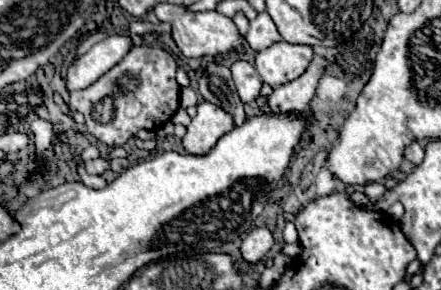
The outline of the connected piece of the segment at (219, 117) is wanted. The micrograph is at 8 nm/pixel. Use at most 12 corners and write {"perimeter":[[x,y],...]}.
{"perimeter":[[213,103],[197,105],[183,149],[207,155],[235,125],[229,113]]}

